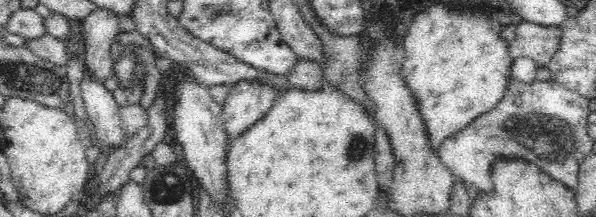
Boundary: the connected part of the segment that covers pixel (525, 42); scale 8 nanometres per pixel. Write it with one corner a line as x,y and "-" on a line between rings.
522,21
516,25
515,32
521,56
532,58
538,67
546,66
559,49
561,31
558,27

